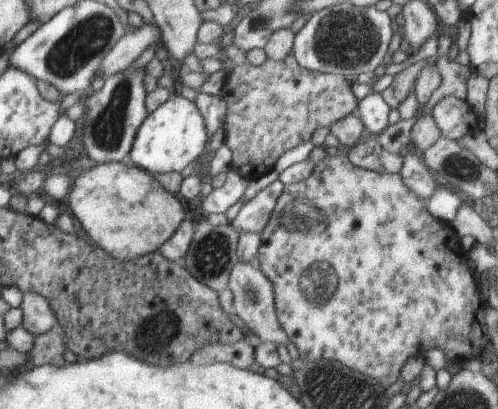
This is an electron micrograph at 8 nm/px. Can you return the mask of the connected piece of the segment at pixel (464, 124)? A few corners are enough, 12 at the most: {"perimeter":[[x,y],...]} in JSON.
{"perimeter":[[456,96],[438,100],[431,116],[454,141],[479,131],[478,116]]}

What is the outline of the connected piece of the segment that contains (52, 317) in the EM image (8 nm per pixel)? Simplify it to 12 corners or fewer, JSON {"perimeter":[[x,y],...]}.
{"perimeter":[[24,292],[21,327],[34,336],[59,322],[53,304]]}

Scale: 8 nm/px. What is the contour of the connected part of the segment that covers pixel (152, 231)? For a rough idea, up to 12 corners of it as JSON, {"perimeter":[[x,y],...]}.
{"perimeter":[[146,170],[82,172],[68,206],[118,260],[157,252],[184,208]]}

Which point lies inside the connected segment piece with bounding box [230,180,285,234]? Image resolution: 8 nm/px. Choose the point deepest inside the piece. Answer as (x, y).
(254, 216)

